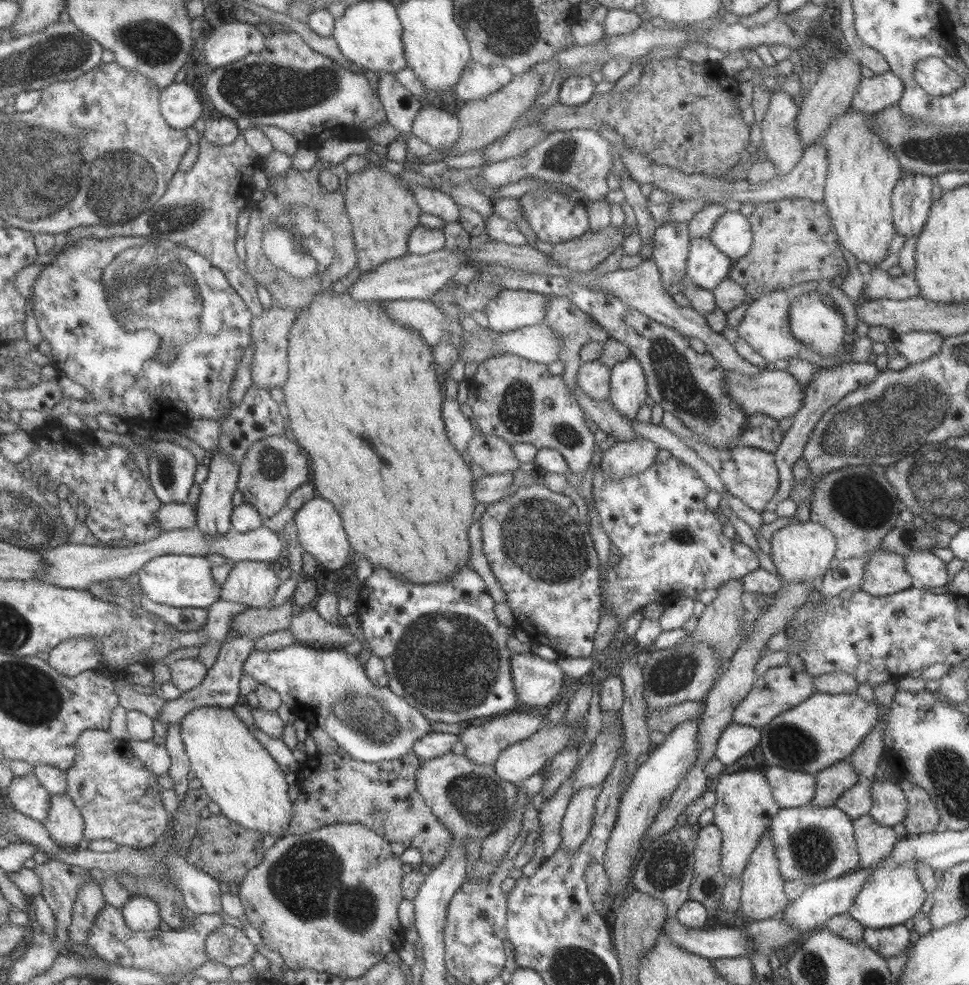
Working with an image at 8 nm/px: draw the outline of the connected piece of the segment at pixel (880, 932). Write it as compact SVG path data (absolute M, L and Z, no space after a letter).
M898 924L883 928L863 927L862 940L885 960L903 954L909 944L909 929Z

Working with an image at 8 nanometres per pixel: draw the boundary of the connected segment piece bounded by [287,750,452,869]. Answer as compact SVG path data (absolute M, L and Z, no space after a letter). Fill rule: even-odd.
M343 750L333 752L333 754L316 753L312 756L306 756L305 760L300 763L298 772L295 774L295 783L299 787L299 795L295 800L293 800L293 802L291 802L291 804L293 804L293 816L287 829L287 835L303 834L321 828L322 826L334 825L337 823L359 823L371 830L374 830L388 843L400 842L404 844L404 848L417 848L417 850L421 852L421 864L425 864L431 869L435 868L435 866L445 858L445 854L447 854L447 847L452 843L452 833L446 826L443 826L438 821L438 818L428 809L425 802L423 802L421 795L417 793L417 788L415 787L415 772L417 772L419 768L421 768L421 763L418 762L418 759L412 753L403 754L403 756L399 756L399 758L379 762L361 762L354 760Z

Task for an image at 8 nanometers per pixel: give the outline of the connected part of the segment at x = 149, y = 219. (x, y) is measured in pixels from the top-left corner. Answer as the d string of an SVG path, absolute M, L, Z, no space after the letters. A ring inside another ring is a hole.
M241 135L228 145L214 145L205 139L197 144L198 155L187 172L175 171L159 202L137 216L135 220L117 226L79 226L65 234L62 250L69 249L79 240L105 240L109 236L157 236L193 250L215 268L219 268L231 289L241 298L253 318L263 315L255 289L255 281L247 272L244 262L235 253L235 219L242 201L247 202L253 190L252 174L262 168L262 157L247 146ZM167 218L167 220L161 220Z

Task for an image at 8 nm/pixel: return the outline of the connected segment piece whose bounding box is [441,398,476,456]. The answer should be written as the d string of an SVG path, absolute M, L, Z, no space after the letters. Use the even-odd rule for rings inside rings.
M445 398L442 402L441 414L449 442L461 456L466 456L466 444L476 432L468 412L455 399Z

